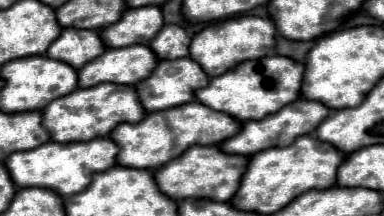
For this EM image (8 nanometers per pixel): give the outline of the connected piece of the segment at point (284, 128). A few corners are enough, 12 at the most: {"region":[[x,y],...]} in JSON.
{"region":[[298,99],[260,121],[244,121],[220,143],[234,155],[288,147],[330,115],[324,103]]}

